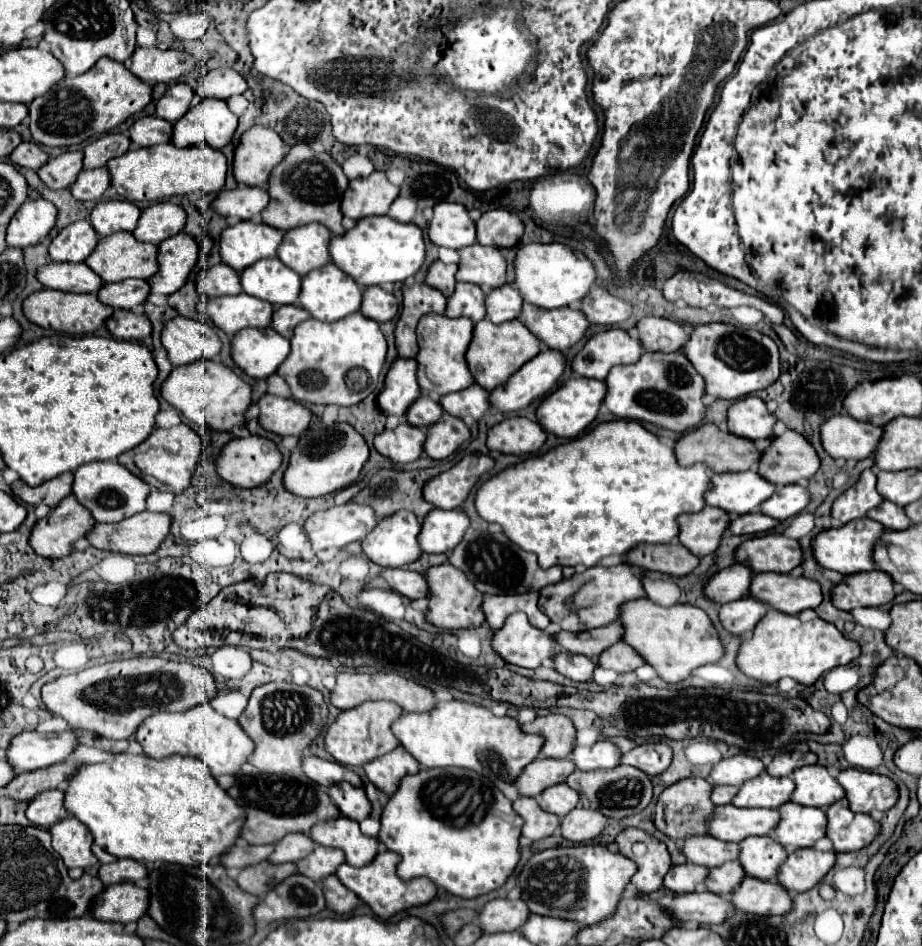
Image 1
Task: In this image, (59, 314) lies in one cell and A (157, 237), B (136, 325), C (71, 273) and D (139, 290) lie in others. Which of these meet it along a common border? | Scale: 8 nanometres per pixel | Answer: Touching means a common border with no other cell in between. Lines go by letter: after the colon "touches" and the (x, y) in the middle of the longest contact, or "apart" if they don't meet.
A: apart
B: touches (108, 316)
C: touches (68, 291)
D: touches (102, 302)

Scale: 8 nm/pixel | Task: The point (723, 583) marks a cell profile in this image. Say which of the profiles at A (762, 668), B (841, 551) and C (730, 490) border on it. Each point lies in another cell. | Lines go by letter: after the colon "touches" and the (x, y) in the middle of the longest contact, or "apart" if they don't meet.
A: apart
B: apart
C: apart

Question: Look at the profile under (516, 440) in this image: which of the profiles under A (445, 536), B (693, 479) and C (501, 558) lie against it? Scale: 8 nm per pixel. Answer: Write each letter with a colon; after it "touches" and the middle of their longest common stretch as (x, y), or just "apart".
A: apart
B: touches (530, 454)
C: apart

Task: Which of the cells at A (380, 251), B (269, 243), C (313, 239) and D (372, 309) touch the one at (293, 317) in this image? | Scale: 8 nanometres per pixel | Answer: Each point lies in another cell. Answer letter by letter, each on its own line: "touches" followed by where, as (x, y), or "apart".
A: apart
B: apart
C: apart
D: apart

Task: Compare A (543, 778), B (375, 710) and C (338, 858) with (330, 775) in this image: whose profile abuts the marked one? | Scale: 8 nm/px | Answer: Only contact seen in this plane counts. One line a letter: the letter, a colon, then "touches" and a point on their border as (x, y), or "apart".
A: apart
B: touches (342, 764)
C: apart

